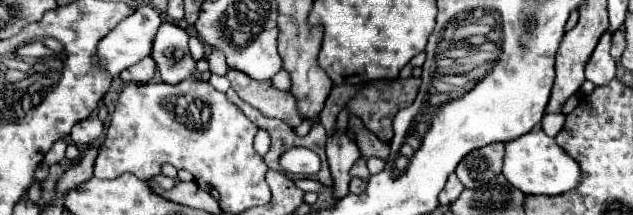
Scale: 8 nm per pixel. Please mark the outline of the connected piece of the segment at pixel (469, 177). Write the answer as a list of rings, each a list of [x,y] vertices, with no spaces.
[[[494,142],[486,148],[478,148],[466,154],[466,158],[462,158],[462,162],[456,168],[456,176],[466,188],[482,186],[492,176],[502,172],[502,160],[504,160],[504,144]]]

